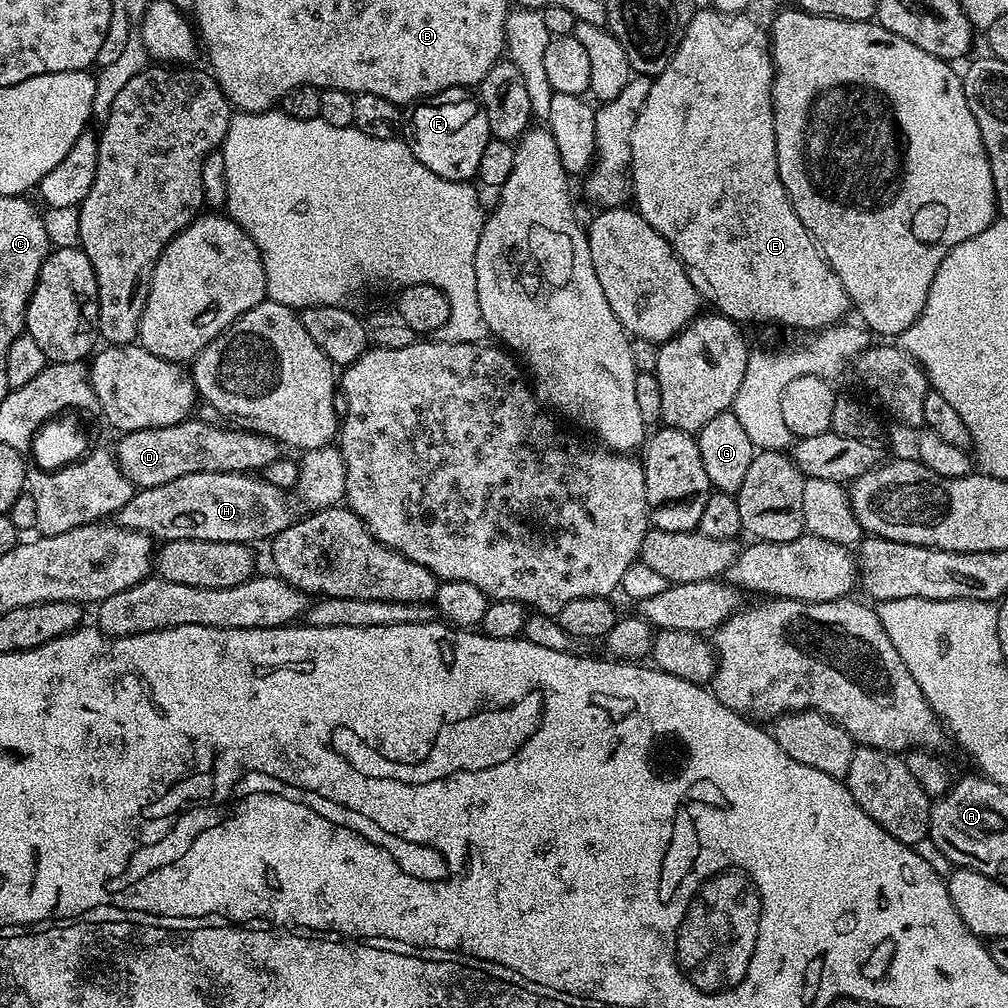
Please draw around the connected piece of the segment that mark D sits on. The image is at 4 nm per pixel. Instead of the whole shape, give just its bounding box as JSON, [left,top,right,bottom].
[114,418,282,489]

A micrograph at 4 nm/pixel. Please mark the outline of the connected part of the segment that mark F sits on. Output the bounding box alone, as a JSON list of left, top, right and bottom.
[402,88,493,182]

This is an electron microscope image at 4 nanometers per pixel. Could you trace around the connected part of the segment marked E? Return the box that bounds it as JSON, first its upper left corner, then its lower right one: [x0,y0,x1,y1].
[630,6,850,330]

